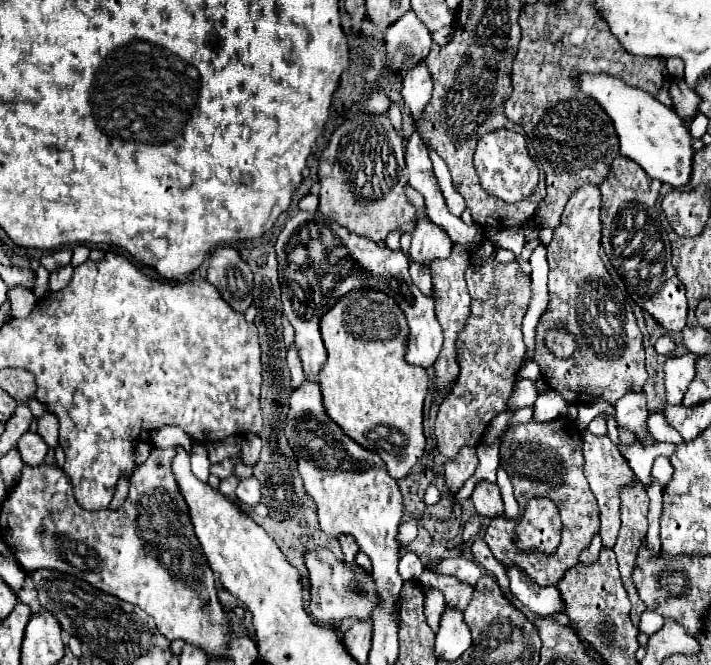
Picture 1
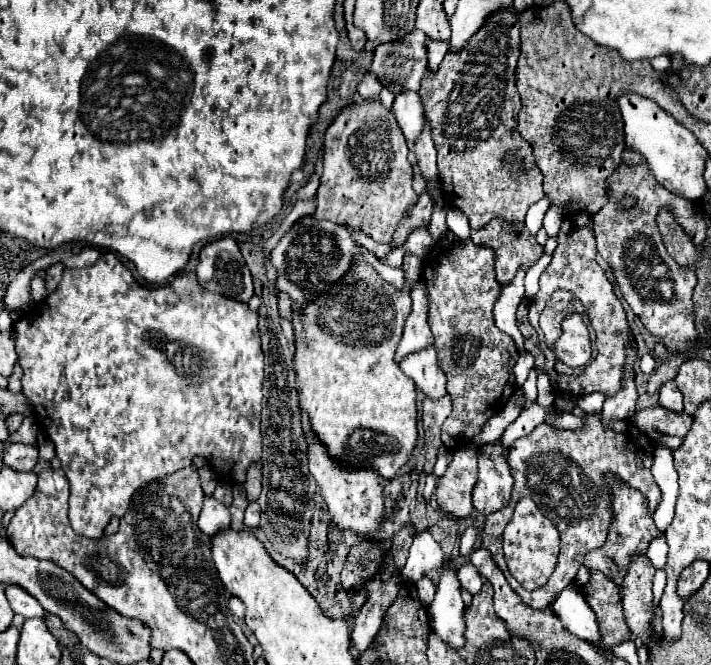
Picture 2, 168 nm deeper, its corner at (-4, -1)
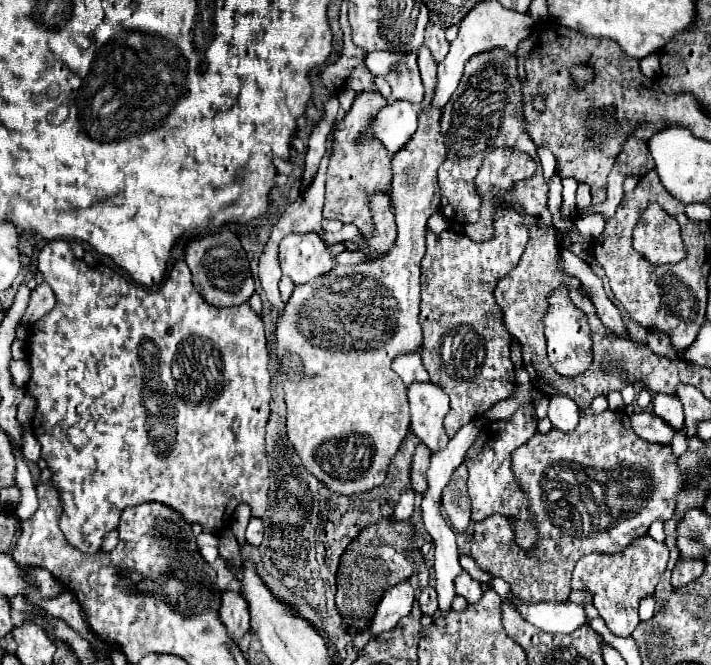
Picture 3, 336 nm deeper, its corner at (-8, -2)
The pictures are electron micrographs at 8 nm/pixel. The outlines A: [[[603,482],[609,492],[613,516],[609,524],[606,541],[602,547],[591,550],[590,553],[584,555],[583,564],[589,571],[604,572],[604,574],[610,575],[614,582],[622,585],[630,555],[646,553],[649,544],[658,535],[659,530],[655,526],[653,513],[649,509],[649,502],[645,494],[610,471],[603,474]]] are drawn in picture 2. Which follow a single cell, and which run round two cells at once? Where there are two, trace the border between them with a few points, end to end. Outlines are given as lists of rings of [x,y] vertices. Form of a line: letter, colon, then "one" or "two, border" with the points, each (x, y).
A: one

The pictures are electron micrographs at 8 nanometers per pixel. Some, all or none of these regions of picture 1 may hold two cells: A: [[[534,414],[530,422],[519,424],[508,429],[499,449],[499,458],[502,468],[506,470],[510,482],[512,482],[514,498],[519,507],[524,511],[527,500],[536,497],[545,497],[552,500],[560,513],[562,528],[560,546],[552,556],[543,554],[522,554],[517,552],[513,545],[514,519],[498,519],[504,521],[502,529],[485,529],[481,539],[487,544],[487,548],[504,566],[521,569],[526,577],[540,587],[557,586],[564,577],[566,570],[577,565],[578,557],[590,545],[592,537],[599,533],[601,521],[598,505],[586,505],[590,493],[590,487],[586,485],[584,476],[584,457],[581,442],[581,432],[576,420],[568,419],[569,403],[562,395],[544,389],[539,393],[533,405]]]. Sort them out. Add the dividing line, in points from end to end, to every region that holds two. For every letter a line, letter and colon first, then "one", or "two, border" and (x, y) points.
A: two, border (567, 417), (557, 417), (545, 421), (532, 420)

